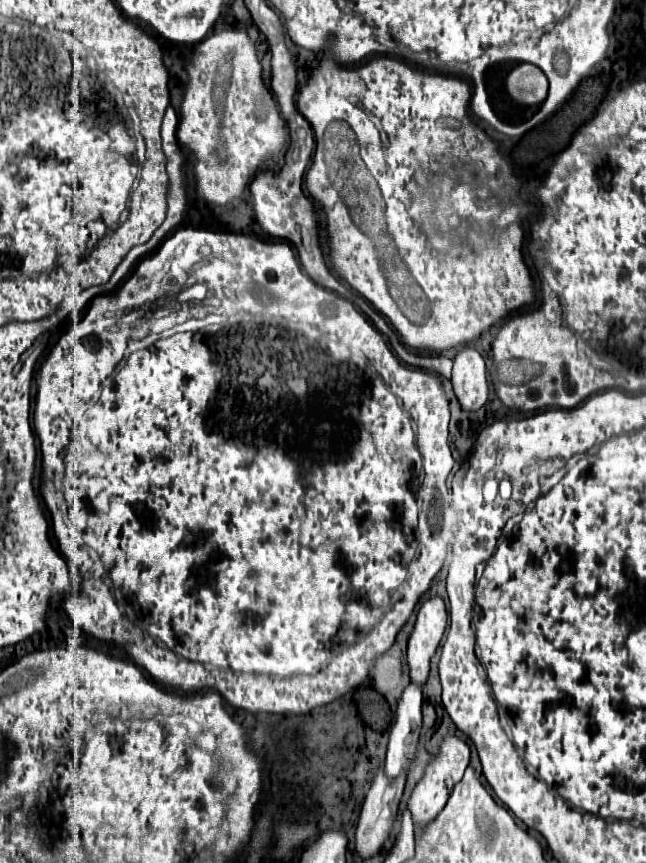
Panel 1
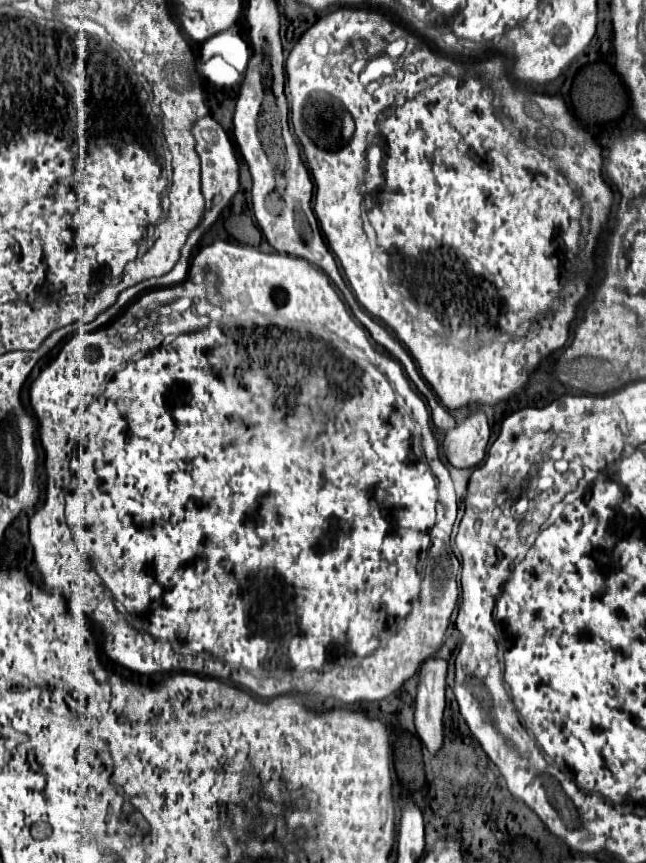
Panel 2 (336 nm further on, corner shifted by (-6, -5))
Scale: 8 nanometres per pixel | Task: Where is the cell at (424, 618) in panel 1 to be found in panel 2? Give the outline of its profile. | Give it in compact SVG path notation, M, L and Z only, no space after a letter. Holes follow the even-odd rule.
M427 659L419 671L419 691L415 707L415 727L419 739L429 753L443 747L443 711L445 711L445 683L447 661Z

